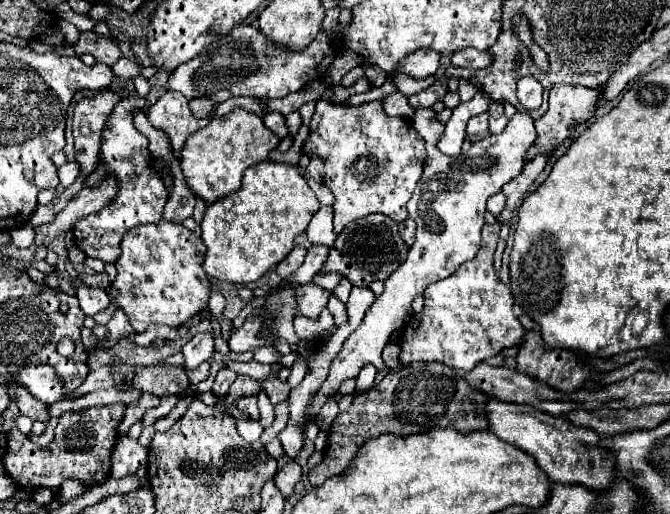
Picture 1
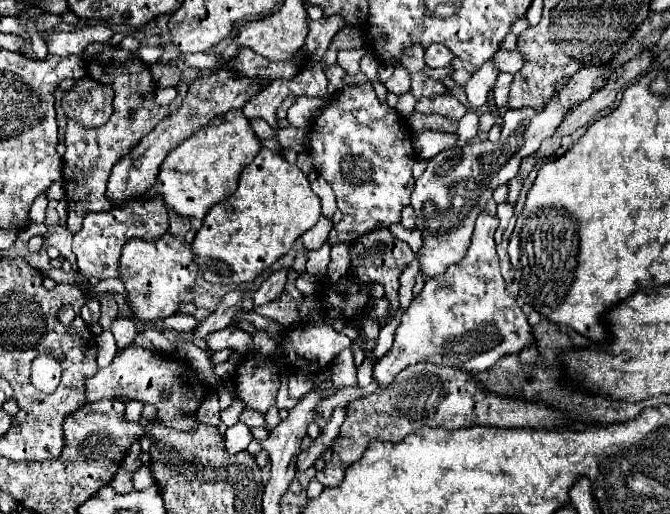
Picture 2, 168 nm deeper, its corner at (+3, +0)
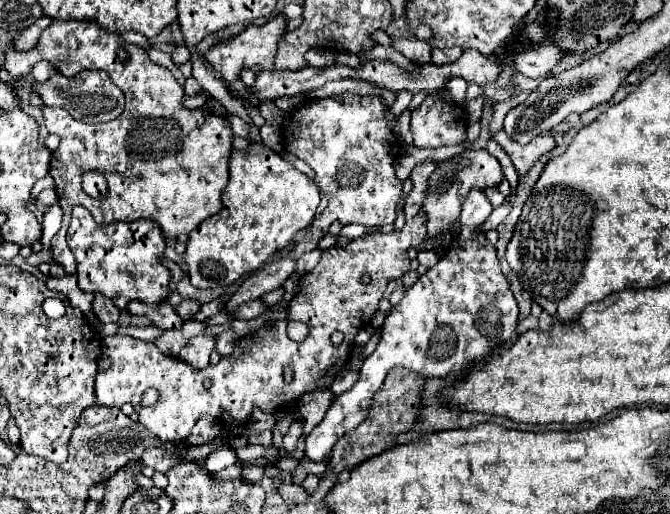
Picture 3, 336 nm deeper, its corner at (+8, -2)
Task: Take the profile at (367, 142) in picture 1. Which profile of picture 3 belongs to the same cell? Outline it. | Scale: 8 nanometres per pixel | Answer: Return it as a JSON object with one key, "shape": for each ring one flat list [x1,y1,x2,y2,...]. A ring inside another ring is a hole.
{"shape":[[343,93,327,99,315,99,303,103,287,117,283,129,285,149,303,159,315,171,315,183,327,193,327,209,315,217,309,231,303,231,301,243,307,251,317,247,317,241,327,231,329,223,341,221,341,225,367,225,381,227,395,223,397,205,405,203,401,181,395,175,395,159,401,151,399,139,387,127,383,117,385,103,377,95]]}

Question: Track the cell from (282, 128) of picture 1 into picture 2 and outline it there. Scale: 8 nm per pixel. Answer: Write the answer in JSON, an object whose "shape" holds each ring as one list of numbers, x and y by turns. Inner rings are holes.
{"shape":[[250,119,250,127,258,139,270,139,274,137,274,129,264,119]]}

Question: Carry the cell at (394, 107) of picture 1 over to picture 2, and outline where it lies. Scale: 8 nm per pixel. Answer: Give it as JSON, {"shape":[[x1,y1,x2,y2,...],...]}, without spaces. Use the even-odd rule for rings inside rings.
{"shape":[[404,93,398,97,398,105,396,105,396,111,402,115,402,117,408,117,414,113,414,105,416,105,416,99,412,99,412,93]]}

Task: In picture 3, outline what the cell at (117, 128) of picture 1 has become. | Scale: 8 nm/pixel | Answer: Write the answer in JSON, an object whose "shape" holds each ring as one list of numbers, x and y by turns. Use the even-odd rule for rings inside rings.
{"shape":[[75,206,71,225,67,231,67,245,77,259,79,287,89,293,103,293,113,299,119,309,125,309,131,299,145,303,161,303,169,295,171,273,159,263,165,251,165,237,155,221,117,221,115,225,99,225,91,213,82,206]]}

